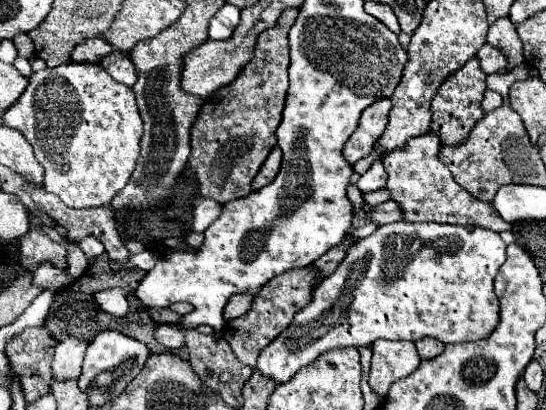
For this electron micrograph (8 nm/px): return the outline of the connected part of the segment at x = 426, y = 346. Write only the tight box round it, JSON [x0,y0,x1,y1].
[415,337,445,359]

